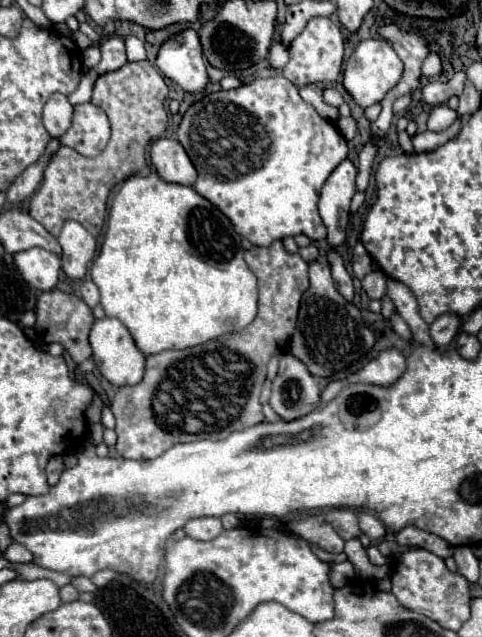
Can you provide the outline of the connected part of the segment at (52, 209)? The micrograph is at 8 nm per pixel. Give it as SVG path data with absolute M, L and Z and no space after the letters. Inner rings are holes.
M148 60L128 62L114 72L102 74L94 84L92 102L106 112L112 124L112 138L108 146L96 158L86 158L68 146L60 146L50 156L44 178L30 198L30 216L40 222L52 236L60 234L60 224L64 224L68 218L80 222L92 236L98 236L104 224L110 188L132 174L150 172L146 164L146 146L150 140L160 138L166 130L166 98L168 86Z

